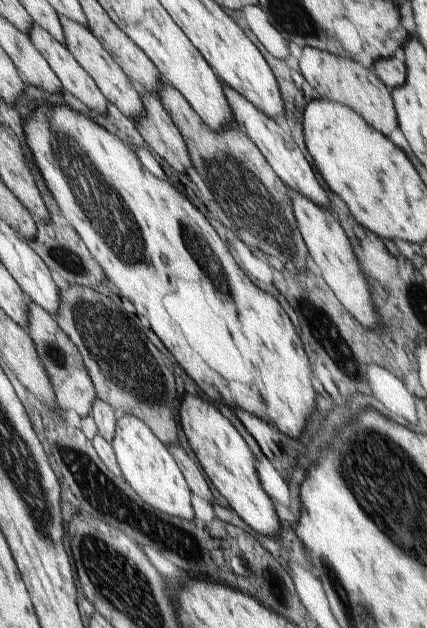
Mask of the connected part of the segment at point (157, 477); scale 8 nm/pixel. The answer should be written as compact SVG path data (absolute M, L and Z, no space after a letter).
M121 413L119 423L112 441L110 441L116 456L121 475L128 481L132 489L140 495L142 501L152 505L167 515L181 519L194 519L194 511L190 505L190 487L182 476L170 451L158 441L152 429L144 421L134 415Z

